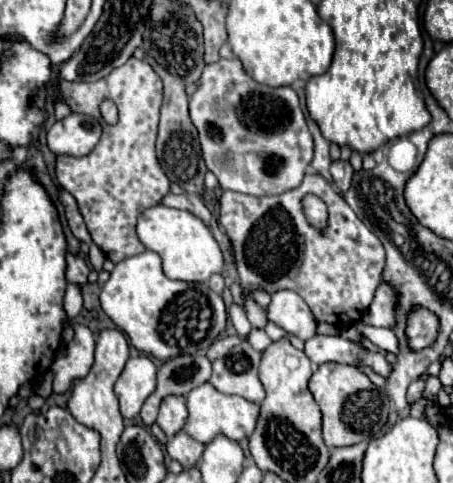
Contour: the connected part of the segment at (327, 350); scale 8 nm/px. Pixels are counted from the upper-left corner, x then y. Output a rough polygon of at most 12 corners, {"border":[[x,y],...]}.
{"border":[[315,334],[305,354],[325,362],[367,364],[383,378],[389,362],[381,352],[357,348],[341,336]]}

